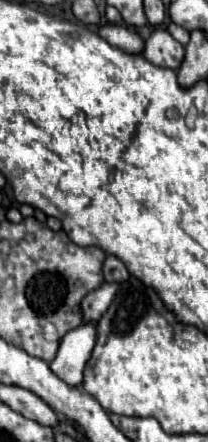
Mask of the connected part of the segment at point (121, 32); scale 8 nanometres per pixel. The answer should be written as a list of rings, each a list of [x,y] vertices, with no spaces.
[[[107,24],[107,26],[101,26],[99,28],[99,34],[111,44],[111,46],[117,46],[119,50],[125,50],[127,54],[141,54],[143,48],[145,48],[145,40],[129,30],[127,26],[121,26],[121,24]]]

